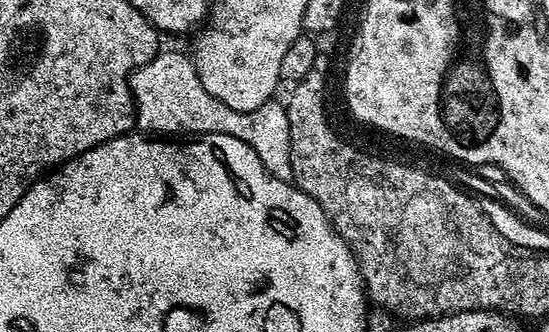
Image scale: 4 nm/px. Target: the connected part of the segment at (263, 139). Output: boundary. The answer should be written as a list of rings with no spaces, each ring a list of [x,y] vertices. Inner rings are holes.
[[[159,50],[140,69],[130,74],[130,91],[134,95],[134,114],[136,116],[136,127],[142,133],[161,133],[166,137],[197,137],[200,135],[211,135],[212,133],[224,133],[228,137],[236,137],[244,141],[260,157],[262,164],[276,177],[290,181],[292,180],[292,153],[290,152],[290,122],[285,106],[278,101],[271,101],[260,105],[255,111],[237,111],[228,109],[224,101],[212,97],[204,85],[200,85],[200,77],[194,68],[193,58],[189,54],[181,55],[178,51]]]

